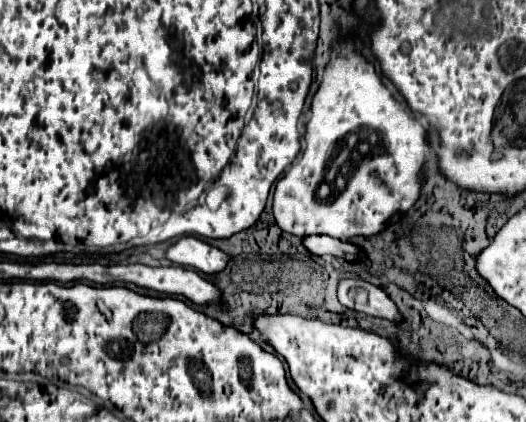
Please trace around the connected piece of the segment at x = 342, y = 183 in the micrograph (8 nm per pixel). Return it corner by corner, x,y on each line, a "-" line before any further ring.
345,38
345,40
339,40
339,42
335,42
331,46
331,56
329,56
329,62
327,62
323,80
321,80
317,92
311,98
311,118
305,124
305,150
303,150
301,158
287,170
287,174
275,186
273,216
275,216
277,224
279,224
279,228
283,232
293,234
293,236
305,238
305,236
313,236
313,234
327,234
327,236
337,238
337,240
349,240
349,238
355,238
355,236
375,236
375,234
383,232
383,228
387,228
385,222
389,222
395,214
405,214
419,200
421,186
423,186
421,170
425,166
427,148
429,148
429,144
427,143
427,129
429,125
423,122
423,117
420,114
412,113
397,98
394,98
392,91
389,88
385,88
385,84
377,76
375,66
369,60
365,60
365,56
361,54
361,50
363,50
363,46
355,38

